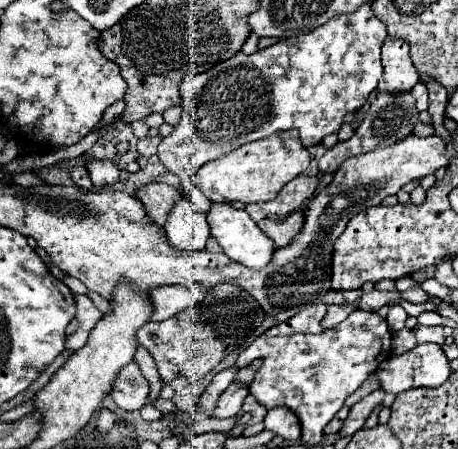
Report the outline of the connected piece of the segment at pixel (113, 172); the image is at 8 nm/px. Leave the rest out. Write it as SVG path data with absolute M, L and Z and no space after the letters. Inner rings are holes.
M93 159L89 165L87 165L87 171L89 171L89 177L93 181L95 187L107 187L107 185L113 185L119 181L119 175L121 175L121 169L117 167L115 161L101 161L101 159Z

